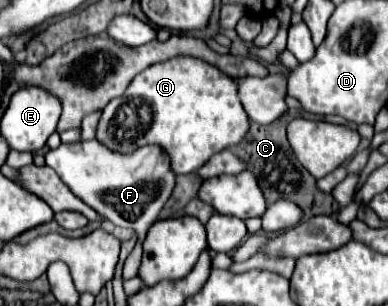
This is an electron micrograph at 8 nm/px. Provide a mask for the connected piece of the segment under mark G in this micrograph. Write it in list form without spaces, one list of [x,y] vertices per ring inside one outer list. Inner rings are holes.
[[[176,57],[176,61],[164,61],[148,67],[144,73],[136,75],[132,87],[118,99],[112,99],[98,121],[96,139],[120,153],[134,153],[144,145],[158,145],[170,157],[170,169],[174,175],[188,175],[200,169],[212,155],[220,153],[226,147],[232,147],[244,139],[250,121],[240,105],[236,83],[232,77],[224,77],[218,69],[212,69],[206,61],[196,61],[194,57]]]

